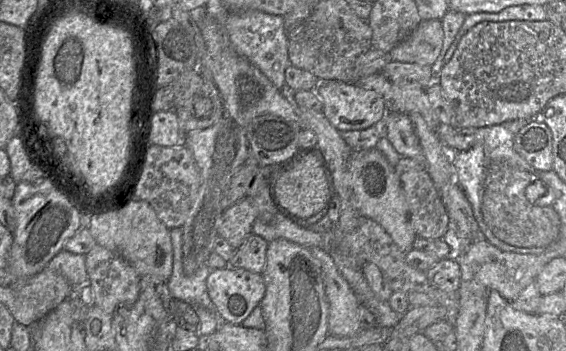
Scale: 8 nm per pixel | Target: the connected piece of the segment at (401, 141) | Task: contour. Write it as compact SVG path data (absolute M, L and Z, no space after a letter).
M387 112L385 115L386 138L401 157L414 159L427 169L423 152L418 143L409 115Z

